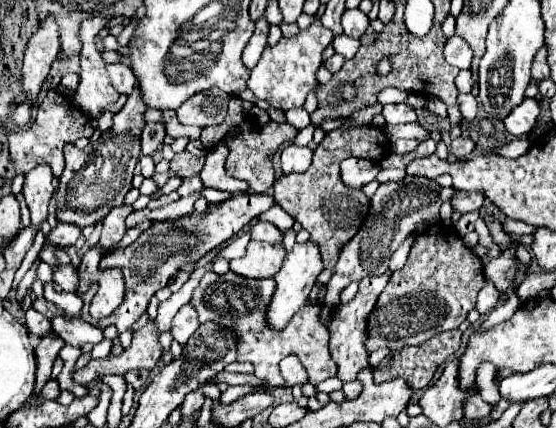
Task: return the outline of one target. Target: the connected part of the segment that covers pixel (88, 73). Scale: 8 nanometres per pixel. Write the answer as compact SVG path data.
M92 17L80 25L80 85L74 95L76 107L88 117L96 117L106 105L118 101L118 91L112 87L102 53L96 47L96 35L112 17Z

